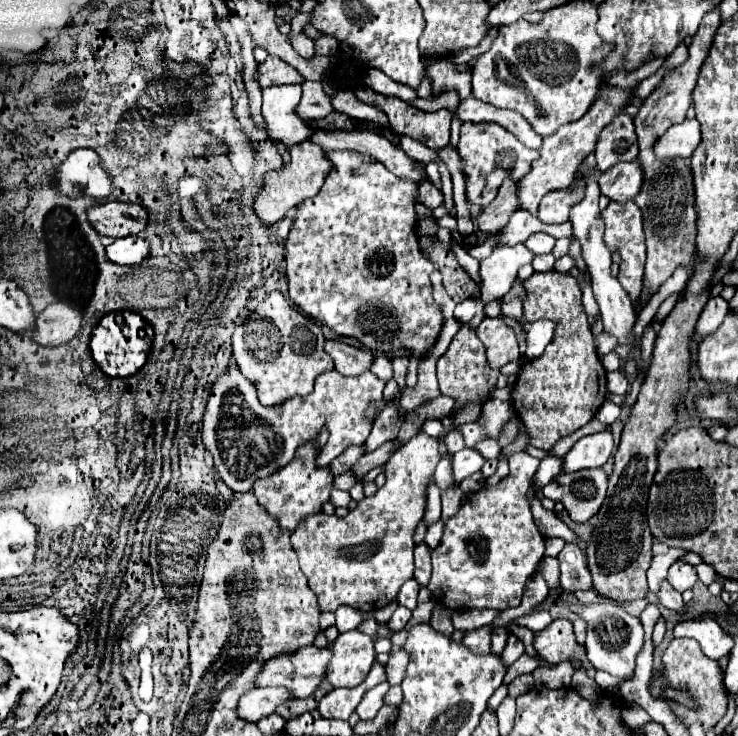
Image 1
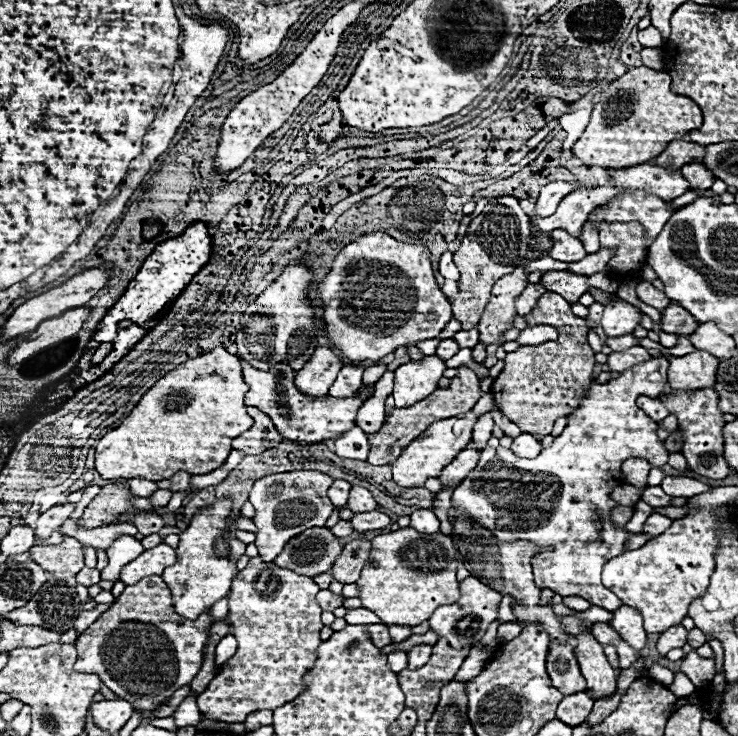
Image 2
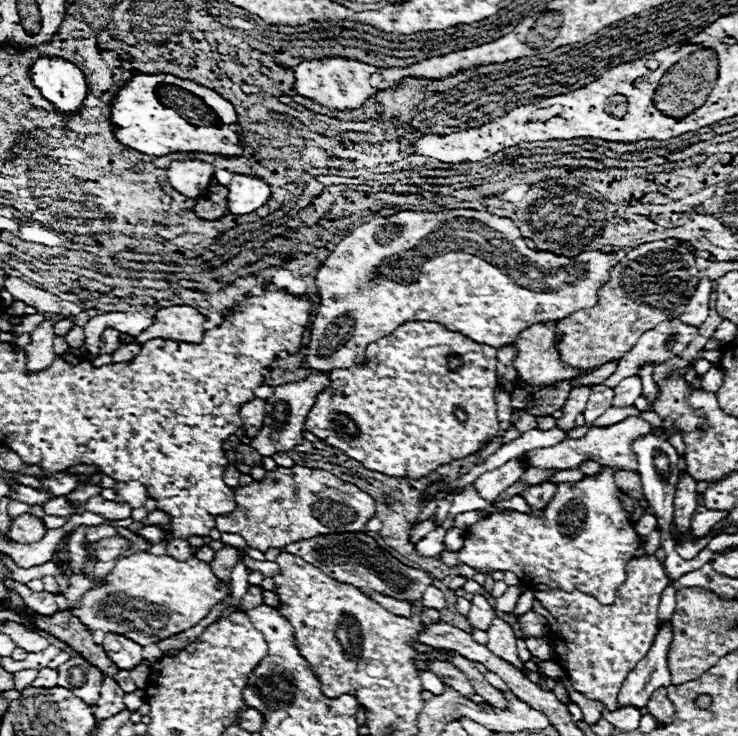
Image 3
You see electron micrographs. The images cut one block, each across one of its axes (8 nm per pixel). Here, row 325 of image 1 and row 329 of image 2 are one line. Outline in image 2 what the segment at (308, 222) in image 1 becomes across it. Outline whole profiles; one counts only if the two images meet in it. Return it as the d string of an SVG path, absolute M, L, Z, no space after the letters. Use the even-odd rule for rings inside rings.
M368 232L346 244L330 272L316 286L322 302L324 334L346 362L380 360L398 346L436 338L452 320L452 308L434 280L430 250L394 240L386 232Z

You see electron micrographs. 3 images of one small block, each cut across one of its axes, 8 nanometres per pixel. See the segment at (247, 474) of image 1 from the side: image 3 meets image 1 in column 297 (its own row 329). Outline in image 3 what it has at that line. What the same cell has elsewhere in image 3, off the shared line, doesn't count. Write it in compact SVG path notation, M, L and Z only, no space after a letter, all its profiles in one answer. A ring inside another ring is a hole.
M406 322L404 326L400 326L396 332L392 332L390 336L384 336L376 342L372 342L366 350L366 360L362 366L356 368L334 368L328 372L330 378L330 386L324 388L318 396L316 402L312 406L312 410L308 412L306 418L306 430L312 432L314 436L318 436L320 440L324 440L326 444L340 448L344 454L348 454L350 458L358 460L364 464L364 468L368 470L376 470L388 476L426 476L432 470L436 470L440 464L446 464L454 458L462 458L468 456L472 452L478 452L484 444L488 444L490 440L494 440L498 436L498 420L496 420L496 400L494 400L494 392L496 392L496 348L488 346L488 344L478 344L472 342L470 338L466 338L460 332L452 332L446 330L442 324L438 322ZM456 410L466 412L466 420L458 420Z

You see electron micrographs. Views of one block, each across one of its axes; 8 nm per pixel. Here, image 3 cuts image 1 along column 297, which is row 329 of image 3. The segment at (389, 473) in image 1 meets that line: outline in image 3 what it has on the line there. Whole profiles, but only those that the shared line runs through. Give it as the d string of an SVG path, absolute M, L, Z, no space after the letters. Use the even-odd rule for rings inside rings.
M546 322L540 326L532 326L532 330L526 330L514 342L518 348L514 366L522 378L524 390L528 392L538 392L544 386L560 380L570 380L580 374L576 368L562 366L558 352L550 348L552 338L554 322Z

